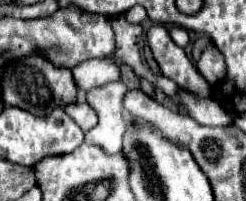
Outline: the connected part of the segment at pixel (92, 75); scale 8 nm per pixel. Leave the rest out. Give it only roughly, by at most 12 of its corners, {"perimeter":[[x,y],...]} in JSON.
{"perimeter":[[89,59],[71,69],[79,89],[119,79],[111,59]]}

